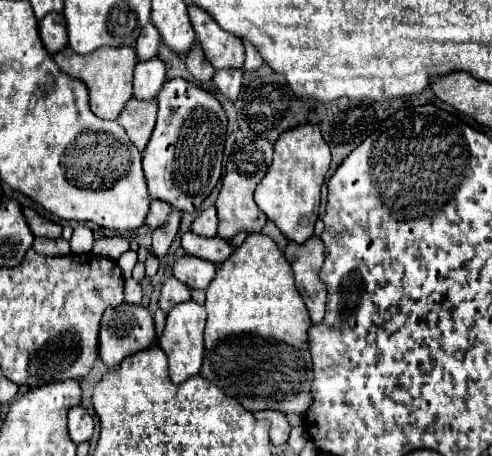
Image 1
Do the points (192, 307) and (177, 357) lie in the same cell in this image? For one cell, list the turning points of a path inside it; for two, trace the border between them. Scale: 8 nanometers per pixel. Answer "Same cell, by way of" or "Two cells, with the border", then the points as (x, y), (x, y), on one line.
Same cell, by way of (179, 320), (182, 356)

